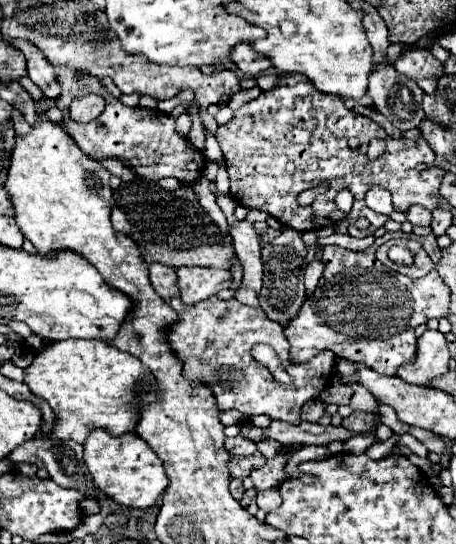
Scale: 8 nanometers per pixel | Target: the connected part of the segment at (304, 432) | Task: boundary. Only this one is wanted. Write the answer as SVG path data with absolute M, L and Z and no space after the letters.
M272 421L270 427L256 427L250 423L240 423L240 435L252 439L254 443L274 439L280 445L326 445L330 441L346 441L352 437L352 431L344 427L324 427L320 423L306 423L290 425L284 421Z

